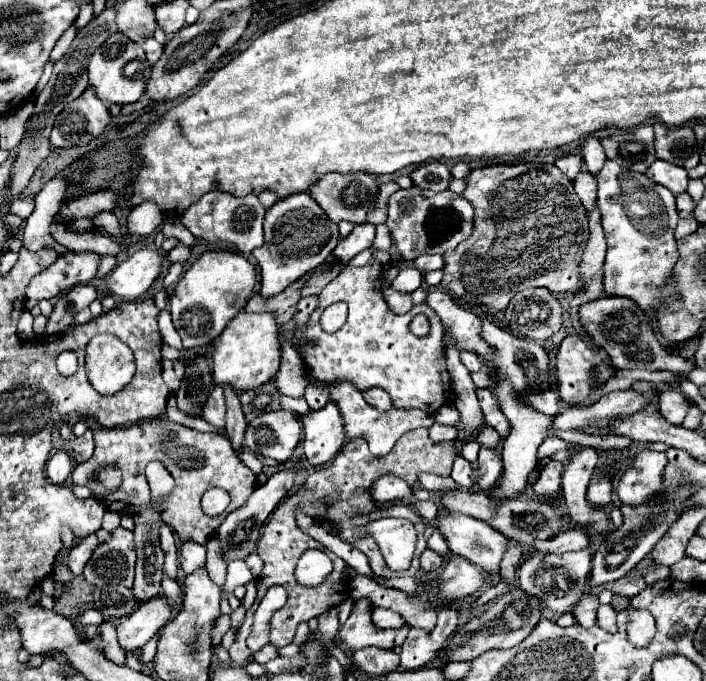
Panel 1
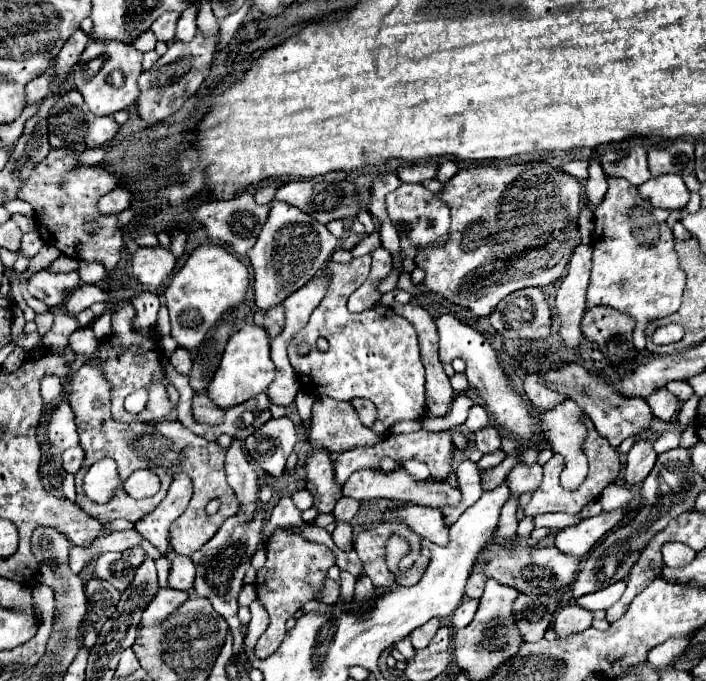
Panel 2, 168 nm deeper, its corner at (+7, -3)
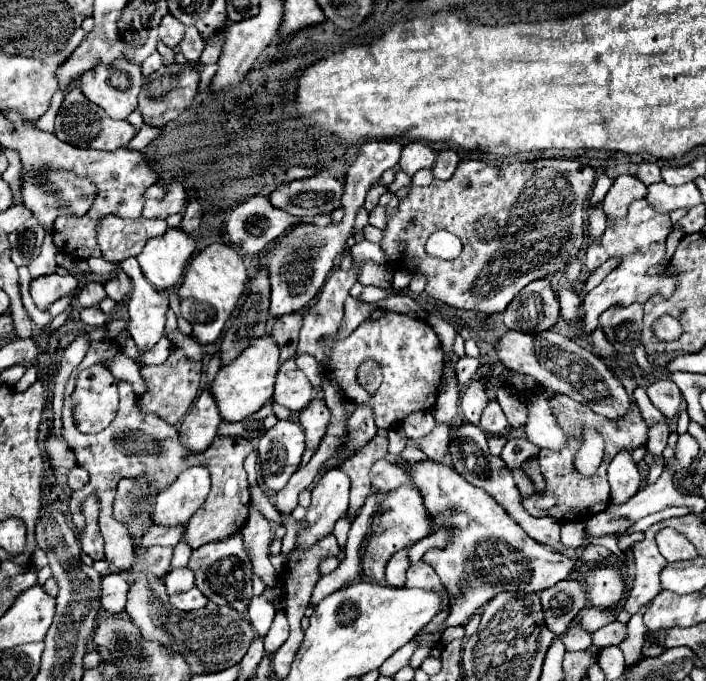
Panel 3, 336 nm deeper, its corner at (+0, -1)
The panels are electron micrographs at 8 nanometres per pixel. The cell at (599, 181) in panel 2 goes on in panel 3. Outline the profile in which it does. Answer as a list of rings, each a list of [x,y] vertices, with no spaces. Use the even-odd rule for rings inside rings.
[[[601,207],[591,209],[591,213],[589,213],[589,239],[599,241],[601,235],[605,233],[605,229],[607,229],[607,219],[605,219],[603,209]]]

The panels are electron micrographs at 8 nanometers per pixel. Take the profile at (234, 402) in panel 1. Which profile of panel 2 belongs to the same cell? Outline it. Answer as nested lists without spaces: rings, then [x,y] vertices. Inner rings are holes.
[[[236,437],[232,439],[232,445],[226,451],[224,467],[228,485],[234,489],[242,511],[246,513],[246,517],[252,515],[258,501],[258,477],[252,465],[248,463],[246,453],[242,451],[242,441]]]

